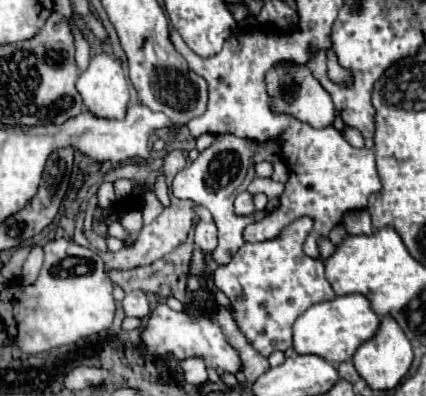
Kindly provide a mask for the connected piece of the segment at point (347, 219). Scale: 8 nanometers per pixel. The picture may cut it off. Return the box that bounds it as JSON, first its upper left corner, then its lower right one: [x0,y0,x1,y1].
[341,209,373,235]

